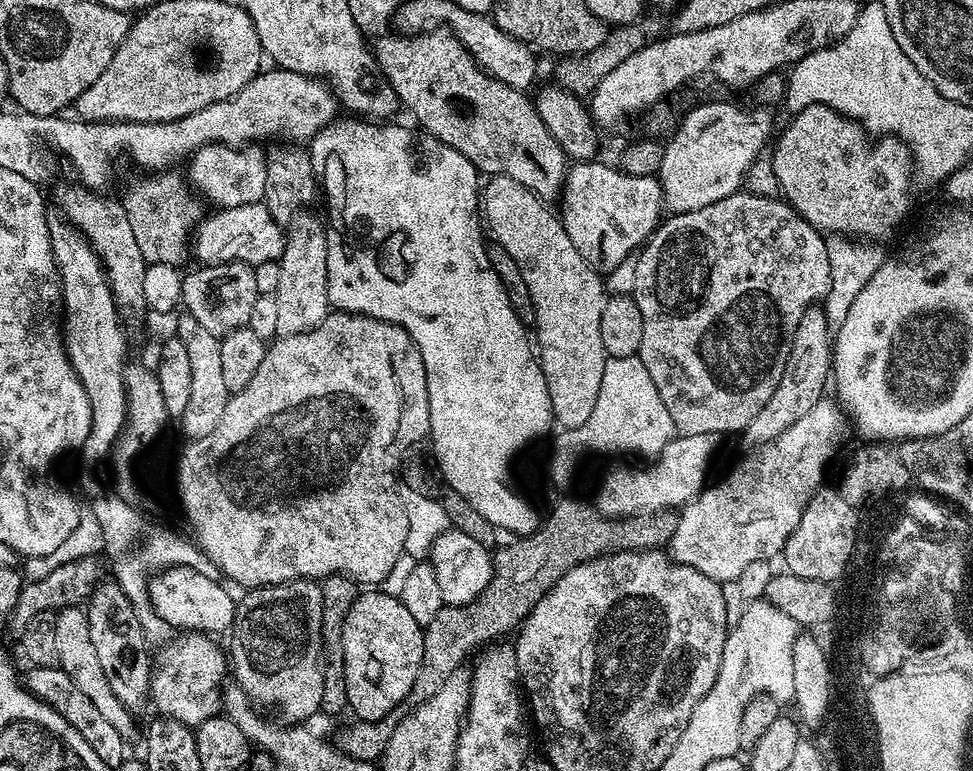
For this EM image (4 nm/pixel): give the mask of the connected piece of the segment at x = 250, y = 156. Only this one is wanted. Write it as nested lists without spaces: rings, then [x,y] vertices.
[[[205,144],[192,153],[186,176],[203,195],[208,195],[207,203],[217,209],[234,206],[250,206],[263,201],[268,173],[268,157],[260,146],[241,146],[232,148],[228,144]]]

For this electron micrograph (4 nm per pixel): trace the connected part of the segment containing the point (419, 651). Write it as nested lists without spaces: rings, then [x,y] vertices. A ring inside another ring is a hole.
[[[364,590],[357,595],[356,601],[348,608],[348,613],[342,626],[342,658],[344,659],[344,673],[346,674],[346,698],[348,708],[353,712],[356,720],[383,720],[389,719],[388,715],[395,710],[396,704],[403,705],[410,694],[410,686],[414,686],[414,678],[418,678],[418,666],[422,662],[424,653],[424,630],[421,624],[414,620],[413,615],[403,605],[399,596],[391,596],[382,590]]]

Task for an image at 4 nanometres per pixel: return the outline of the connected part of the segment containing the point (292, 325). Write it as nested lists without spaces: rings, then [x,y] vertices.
[[[305,210],[296,215],[286,226],[284,252],[278,261],[279,279],[275,293],[278,302],[278,328],[276,336],[293,336],[308,332],[318,322],[328,317],[330,305],[328,302],[328,230],[323,219],[320,220]]]

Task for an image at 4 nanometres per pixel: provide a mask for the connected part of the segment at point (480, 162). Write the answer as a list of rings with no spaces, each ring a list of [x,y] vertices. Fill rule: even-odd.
[[[441,26],[425,35],[395,35],[380,36],[376,44],[374,40],[374,55],[397,101],[412,111],[413,118],[420,123],[417,125],[429,136],[470,158],[477,173],[488,178],[514,178],[514,182],[529,188],[538,199],[545,202],[559,201],[564,191],[566,157],[562,146],[558,146],[550,130],[546,130],[546,122],[542,122],[537,114],[535,103],[529,97],[527,100],[523,91],[511,88],[488,75],[468,52],[459,35],[447,27]]]

